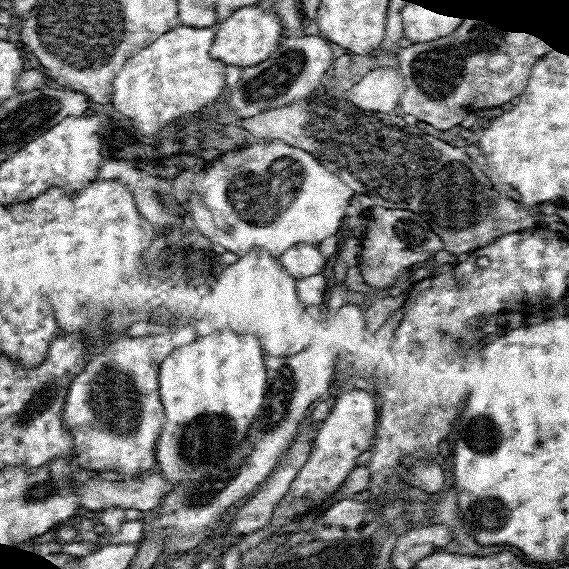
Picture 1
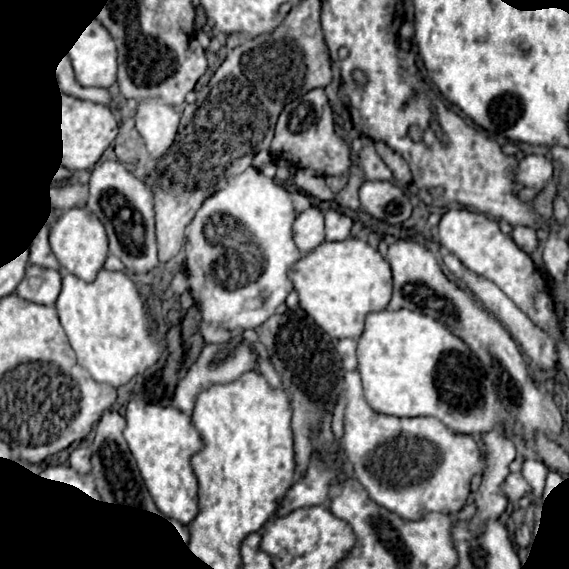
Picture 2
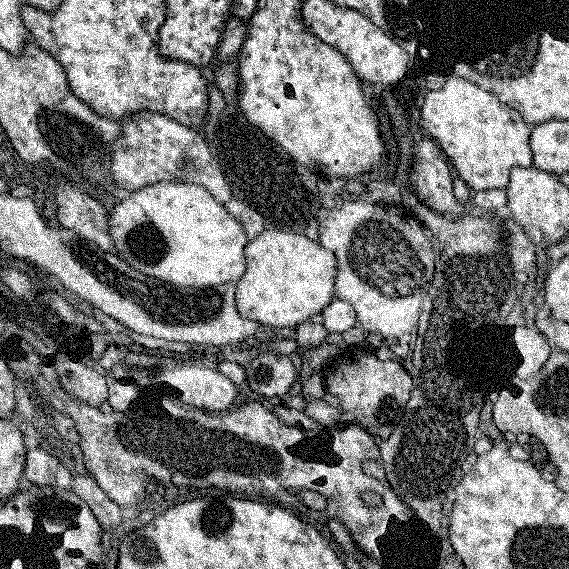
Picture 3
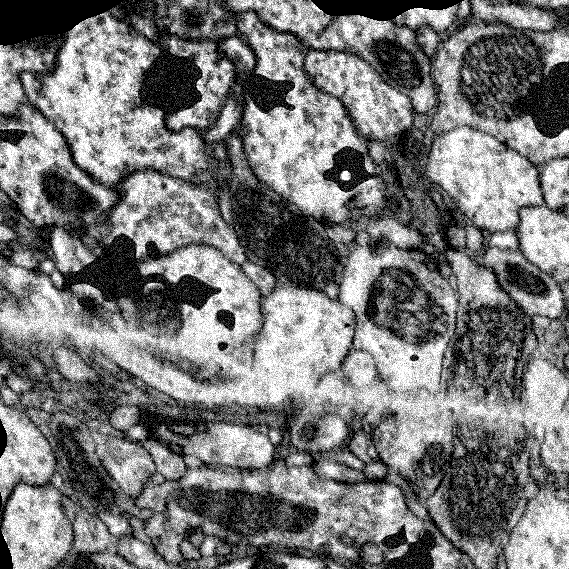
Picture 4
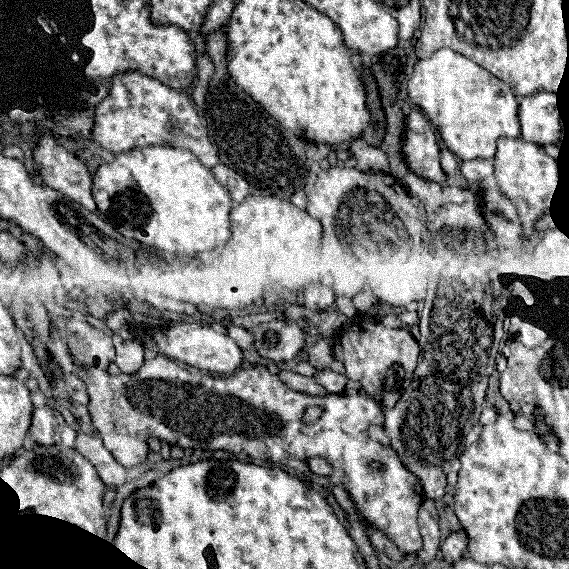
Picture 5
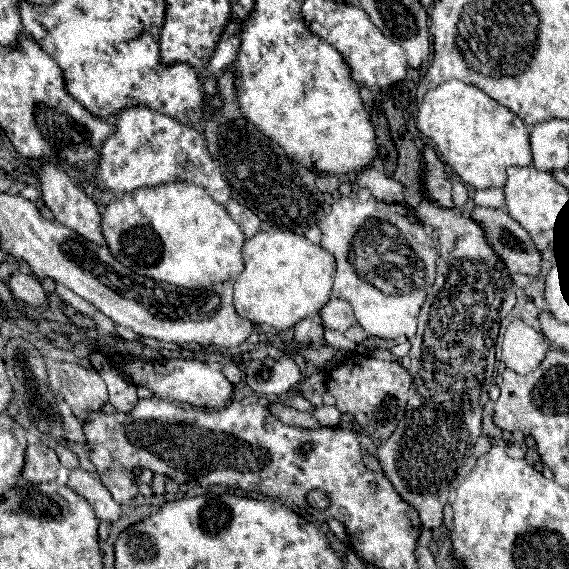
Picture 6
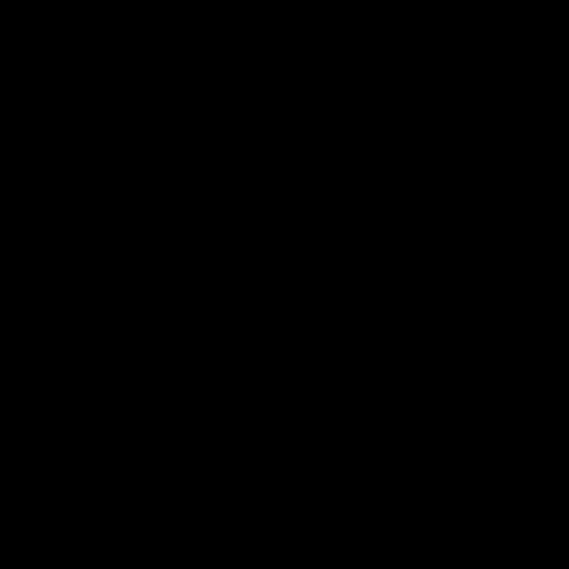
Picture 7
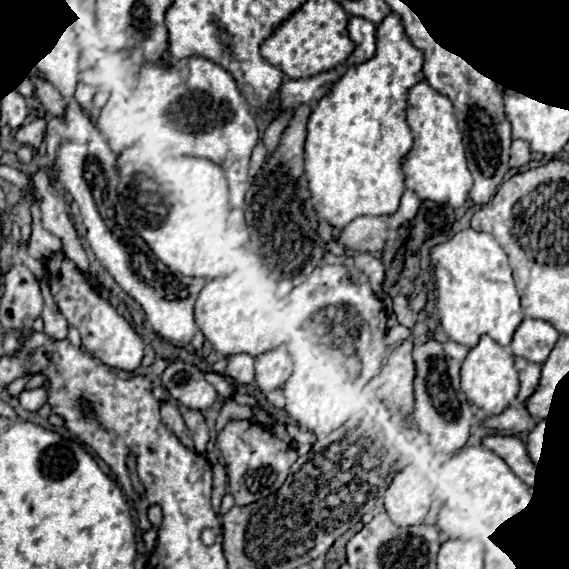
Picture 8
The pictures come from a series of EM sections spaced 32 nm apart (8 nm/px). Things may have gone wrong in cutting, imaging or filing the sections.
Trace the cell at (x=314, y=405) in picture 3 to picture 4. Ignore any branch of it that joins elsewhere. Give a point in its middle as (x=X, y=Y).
(x=375, y=471)

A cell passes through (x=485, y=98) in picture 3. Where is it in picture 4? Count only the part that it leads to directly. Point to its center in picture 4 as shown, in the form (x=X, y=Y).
(x=491, y=181)

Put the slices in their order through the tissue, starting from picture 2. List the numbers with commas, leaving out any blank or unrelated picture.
2, 1, 8, 4, 6, 5, 3

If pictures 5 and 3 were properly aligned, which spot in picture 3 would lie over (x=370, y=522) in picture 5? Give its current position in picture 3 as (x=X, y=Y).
(x=367, y=555)

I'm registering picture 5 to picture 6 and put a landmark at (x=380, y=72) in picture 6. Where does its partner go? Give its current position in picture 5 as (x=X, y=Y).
(x=370, y=40)

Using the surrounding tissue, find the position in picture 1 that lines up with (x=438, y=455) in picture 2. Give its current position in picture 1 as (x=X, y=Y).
(x=129, y=435)

